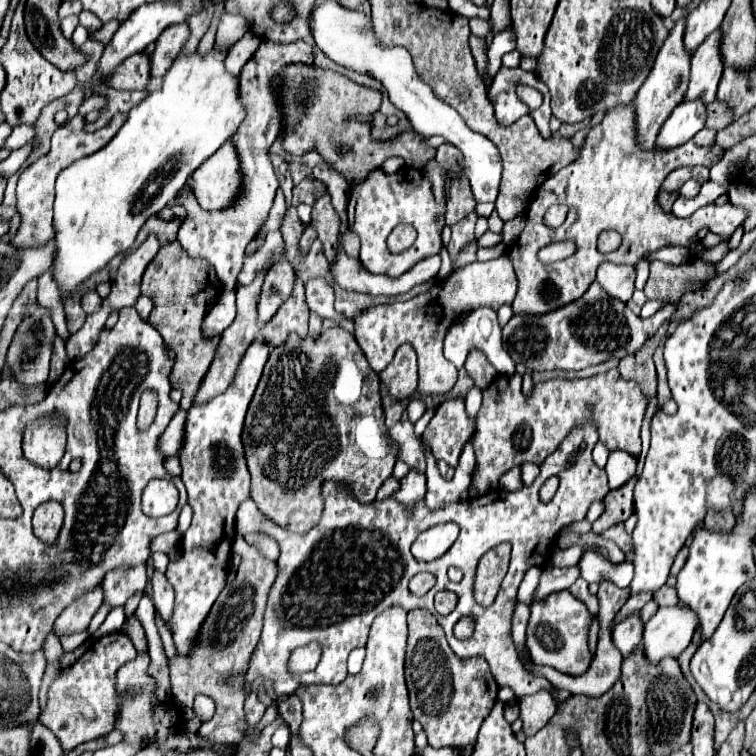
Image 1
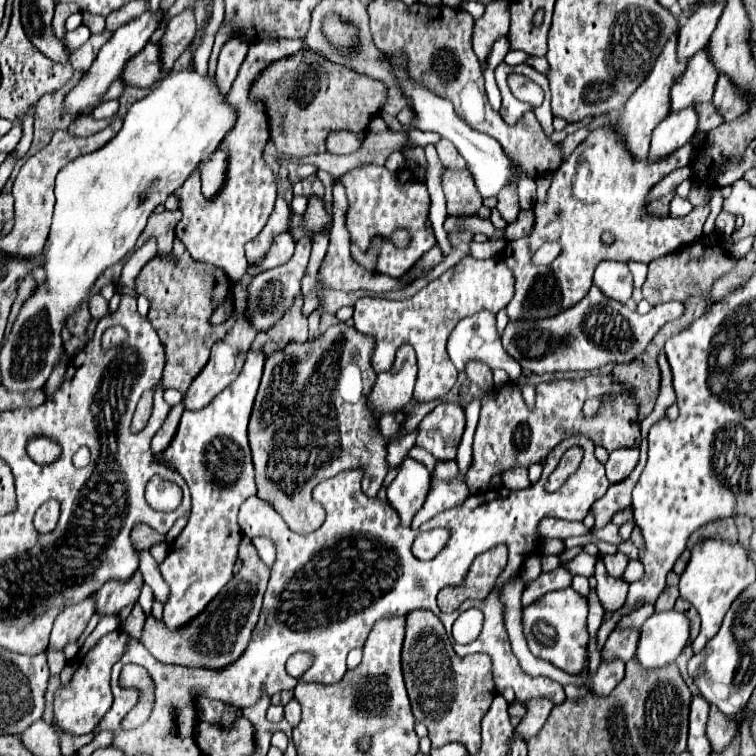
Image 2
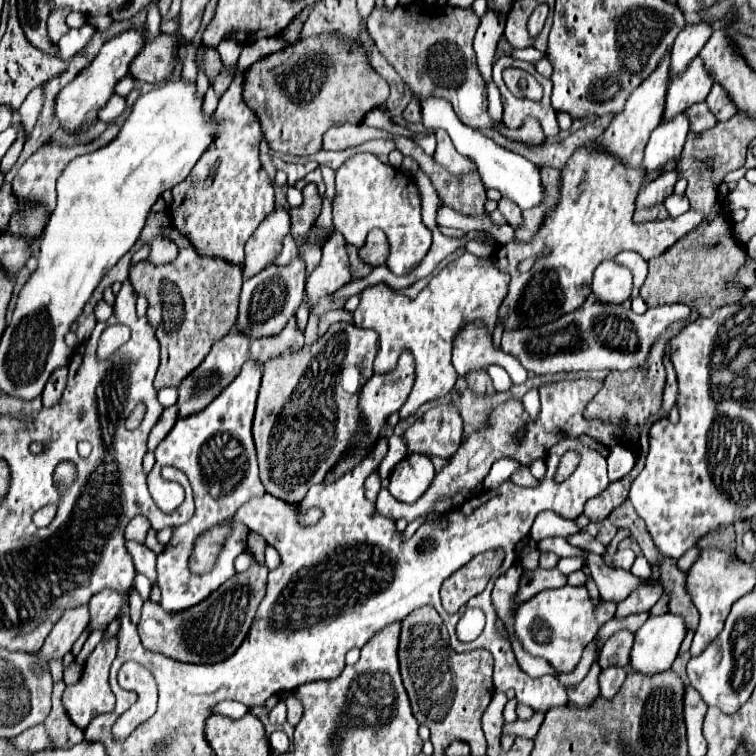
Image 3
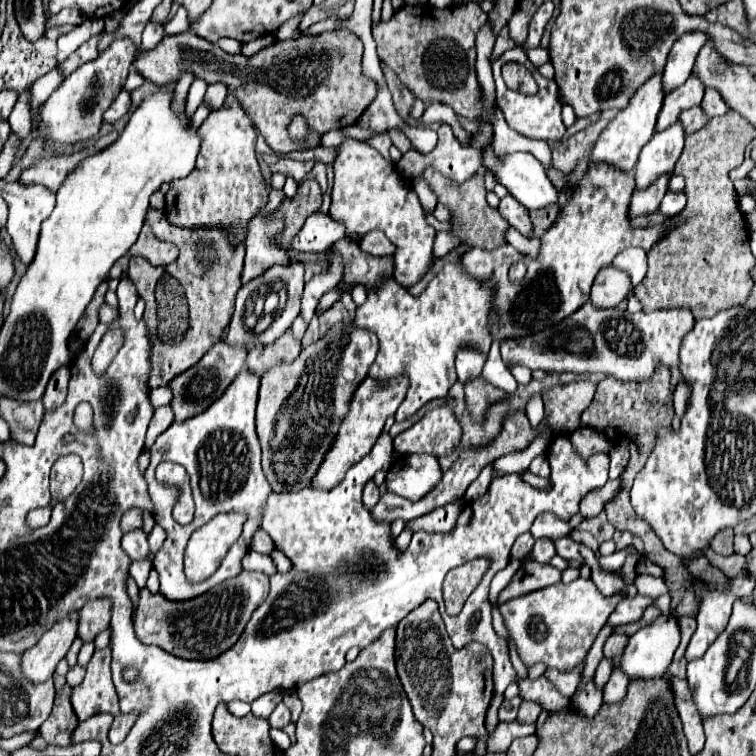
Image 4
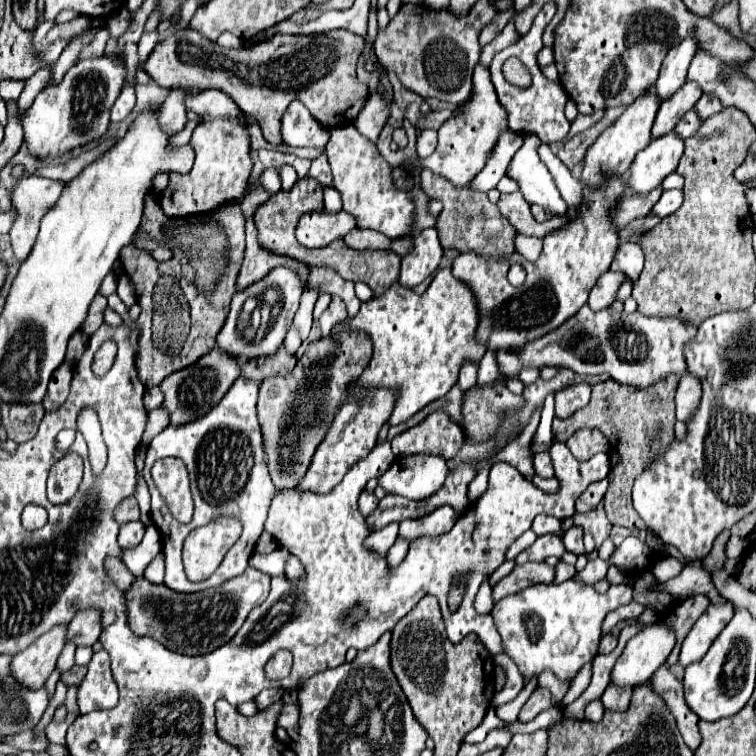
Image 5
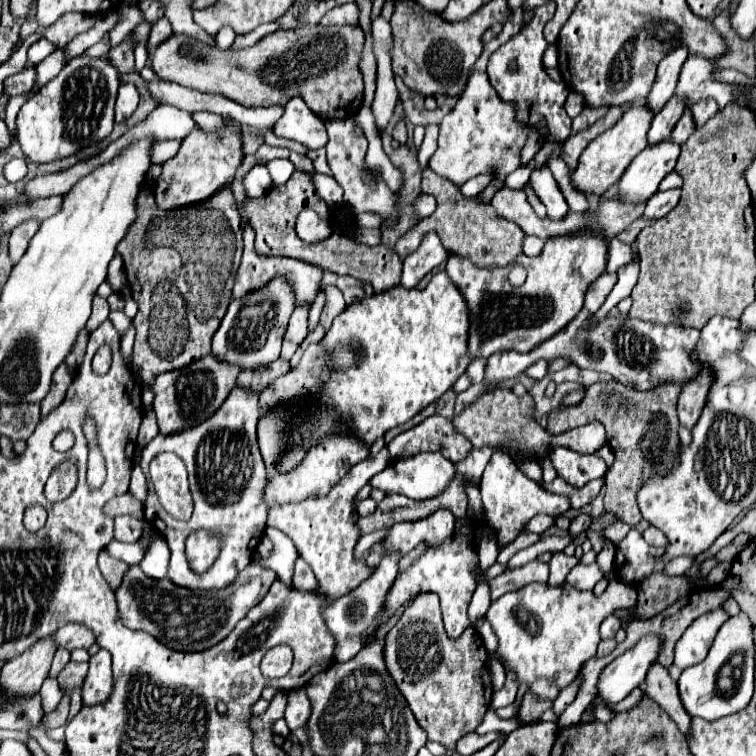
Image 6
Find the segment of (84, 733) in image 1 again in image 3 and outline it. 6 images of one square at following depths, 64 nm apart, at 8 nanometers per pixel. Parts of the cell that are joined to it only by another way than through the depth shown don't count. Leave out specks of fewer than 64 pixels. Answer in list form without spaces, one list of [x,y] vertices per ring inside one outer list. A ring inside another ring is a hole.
[[[116,638],[100,642],[96,646],[96,650],[90,654],[90,658],[86,660],[80,682],[68,686],[64,696],[62,696],[62,702],[64,702],[64,708],[70,716],[70,720],[82,730],[88,726],[88,722],[94,716],[104,714],[104,712],[112,712],[114,706],[116,706],[116,698],[114,698],[114,692],[112,692],[110,682],[108,682],[108,670],[110,670],[110,664],[112,664],[114,658],[116,658]]]

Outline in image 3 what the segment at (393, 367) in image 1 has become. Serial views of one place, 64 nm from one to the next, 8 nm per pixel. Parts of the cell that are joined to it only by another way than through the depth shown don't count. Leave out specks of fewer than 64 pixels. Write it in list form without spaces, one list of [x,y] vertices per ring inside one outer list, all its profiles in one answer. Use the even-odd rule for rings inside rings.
[[[404,352],[394,372],[388,372],[384,376],[376,376],[374,374],[362,386],[362,390],[358,394],[358,406],[360,406],[360,418],[364,418],[364,424],[362,424],[360,430],[364,430],[364,434],[370,440],[378,440],[380,430],[386,424],[386,418],[402,408],[404,400],[408,398],[408,392],[412,390],[412,384],[414,384],[414,360],[412,360],[412,354],[410,352]]]

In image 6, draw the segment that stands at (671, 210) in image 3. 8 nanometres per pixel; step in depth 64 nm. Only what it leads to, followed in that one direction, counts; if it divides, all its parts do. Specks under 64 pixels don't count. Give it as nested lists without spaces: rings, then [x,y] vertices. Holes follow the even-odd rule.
[[[666,190],[666,192],[656,192],[648,198],[646,206],[644,206],[644,212],[642,212],[642,220],[658,220],[662,216],[666,216],[670,212],[670,208],[674,208],[680,200],[680,190]]]

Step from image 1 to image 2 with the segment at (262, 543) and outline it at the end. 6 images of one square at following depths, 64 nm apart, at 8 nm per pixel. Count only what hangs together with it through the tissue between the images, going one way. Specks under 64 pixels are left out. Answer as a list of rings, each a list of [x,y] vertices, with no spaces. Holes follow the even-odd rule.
[[[252,538],[252,544],[256,546],[262,562],[268,564],[268,566],[272,566],[274,560],[276,560],[276,548],[274,548],[274,544],[268,538]]]

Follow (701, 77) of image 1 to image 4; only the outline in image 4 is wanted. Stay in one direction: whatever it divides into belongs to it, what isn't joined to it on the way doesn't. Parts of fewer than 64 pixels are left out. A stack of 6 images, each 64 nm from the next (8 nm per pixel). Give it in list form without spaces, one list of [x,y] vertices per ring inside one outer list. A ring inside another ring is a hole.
[[[690,76],[680,88],[668,92],[664,96],[664,104],[656,122],[656,130],[666,130],[668,126],[672,126],[678,120],[680,112],[684,112],[686,108],[698,106],[702,96],[704,96],[704,84],[700,84],[696,76]]]

